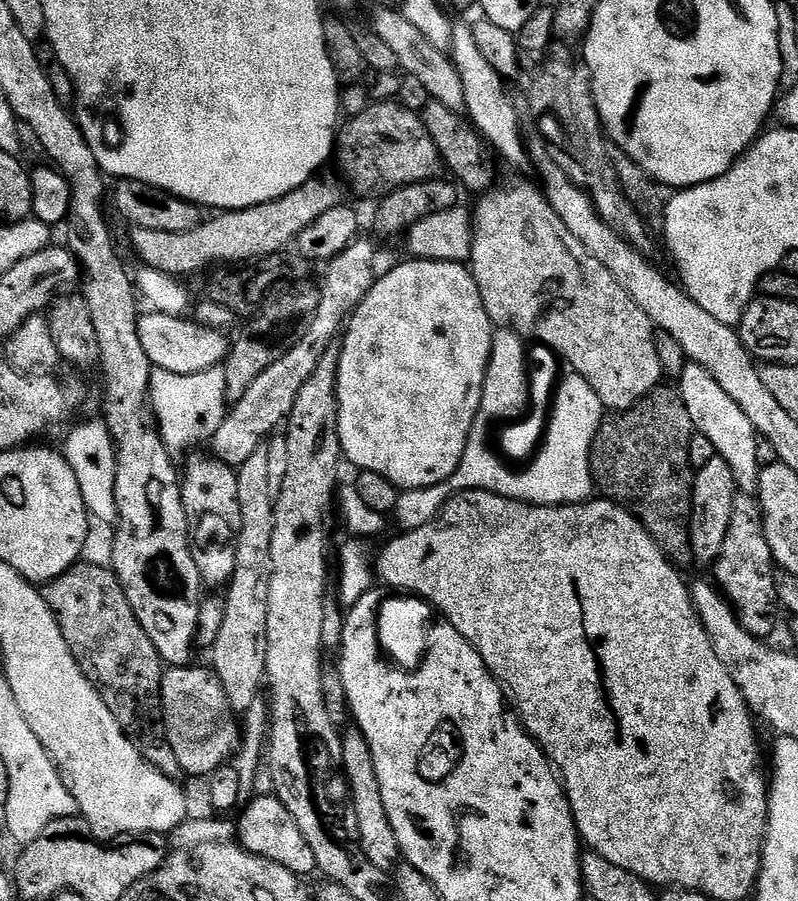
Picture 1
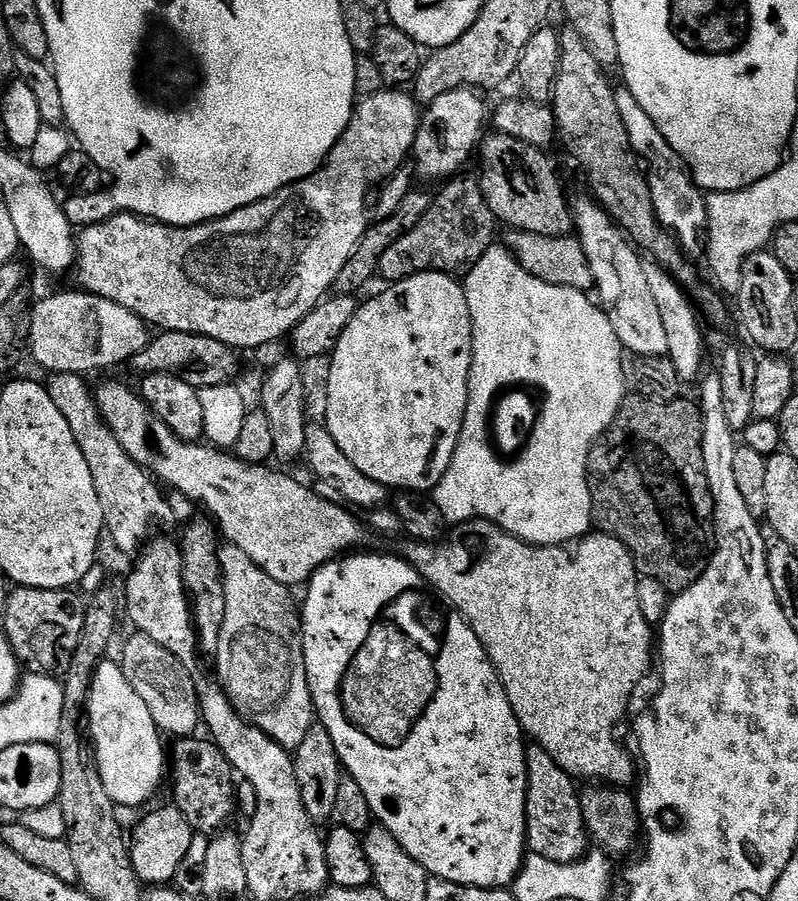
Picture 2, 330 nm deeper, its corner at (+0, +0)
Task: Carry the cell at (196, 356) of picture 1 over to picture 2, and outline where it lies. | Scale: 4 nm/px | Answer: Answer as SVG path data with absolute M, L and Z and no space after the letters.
M56 292L32 305L28 352L48 374L74 372L89 374L103 368L127 365L143 350L150 339L149 325L142 317L118 306L118 302L92 292Z

